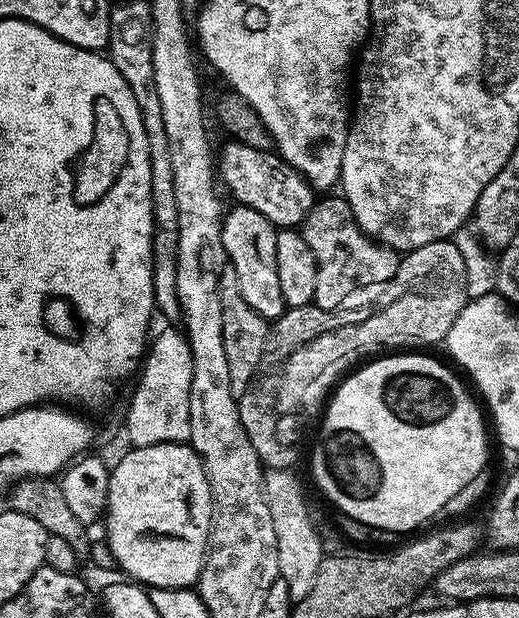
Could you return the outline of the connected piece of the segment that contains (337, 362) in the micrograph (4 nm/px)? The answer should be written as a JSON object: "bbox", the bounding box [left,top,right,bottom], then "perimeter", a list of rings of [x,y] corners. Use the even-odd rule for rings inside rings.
{"bbox":[237,239,471,470],"perimeter":[[[452,239],[427,242],[427,246],[419,246],[413,252],[404,253],[401,262],[409,262],[409,274],[415,274],[413,282],[417,284],[417,290],[405,288],[387,304],[374,303],[371,308],[373,313],[363,317],[362,320],[356,320],[353,314],[343,314],[343,322],[339,322],[339,315],[327,315],[322,308],[311,303],[305,308],[286,308],[284,314],[272,321],[257,372],[245,391],[240,393],[237,402],[243,430],[247,430],[247,438],[251,438],[251,446],[255,446],[257,457],[266,469],[289,470],[294,467],[297,448],[283,438],[283,424],[289,420],[301,424],[308,416],[316,417],[323,401],[330,395],[331,389],[358,361],[372,357],[382,350],[421,350],[424,349],[421,348],[424,344],[440,345],[451,330],[455,318],[459,318],[459,314],[469,303],[471,297],[467,286],[467,266],[463,262],[463,254],[459,254],[457,245]]]}

